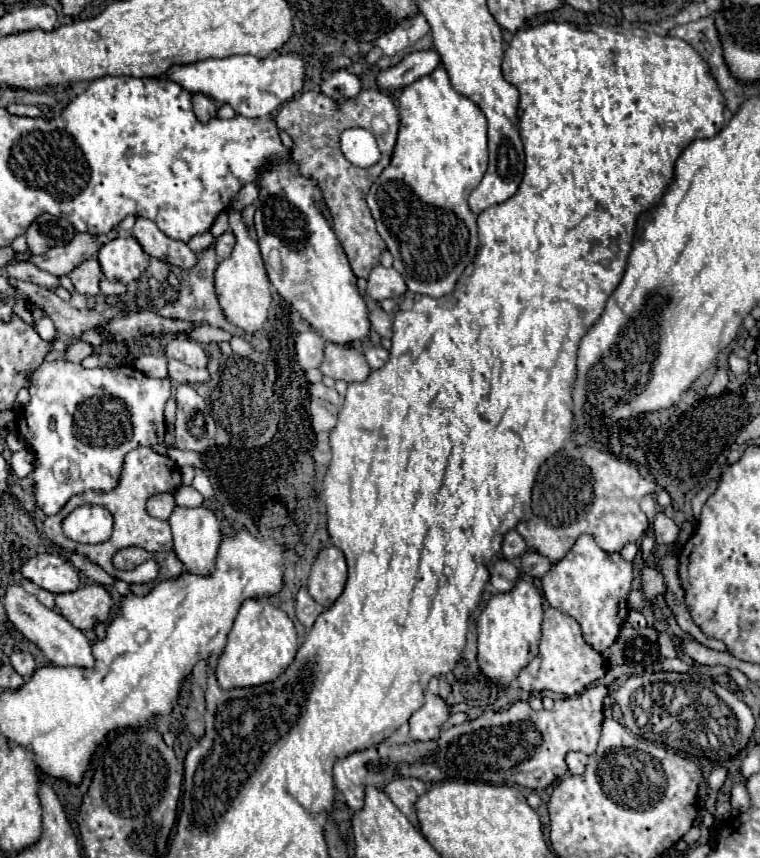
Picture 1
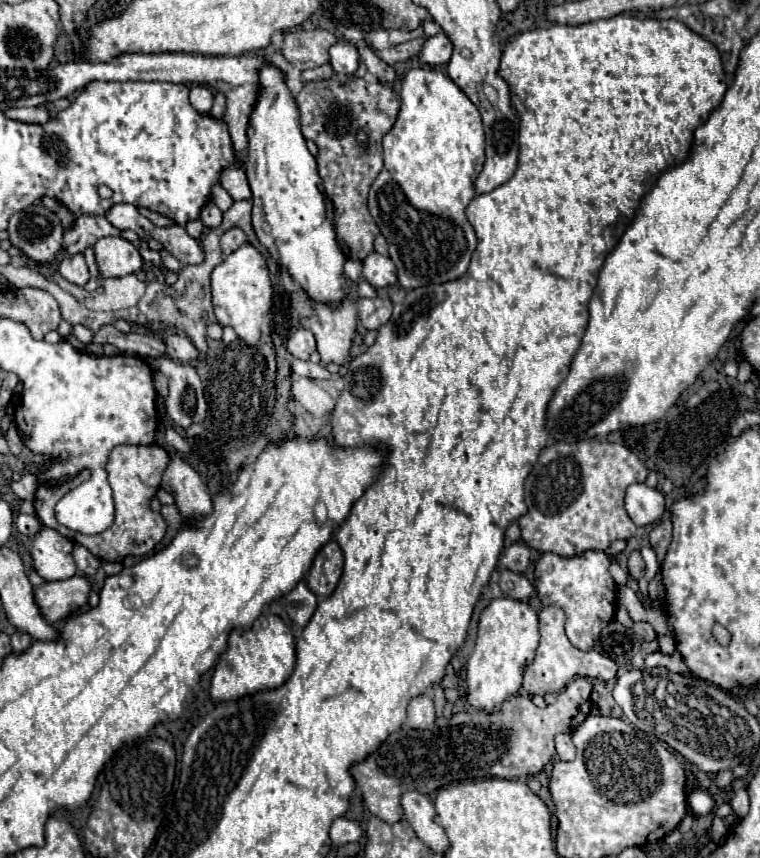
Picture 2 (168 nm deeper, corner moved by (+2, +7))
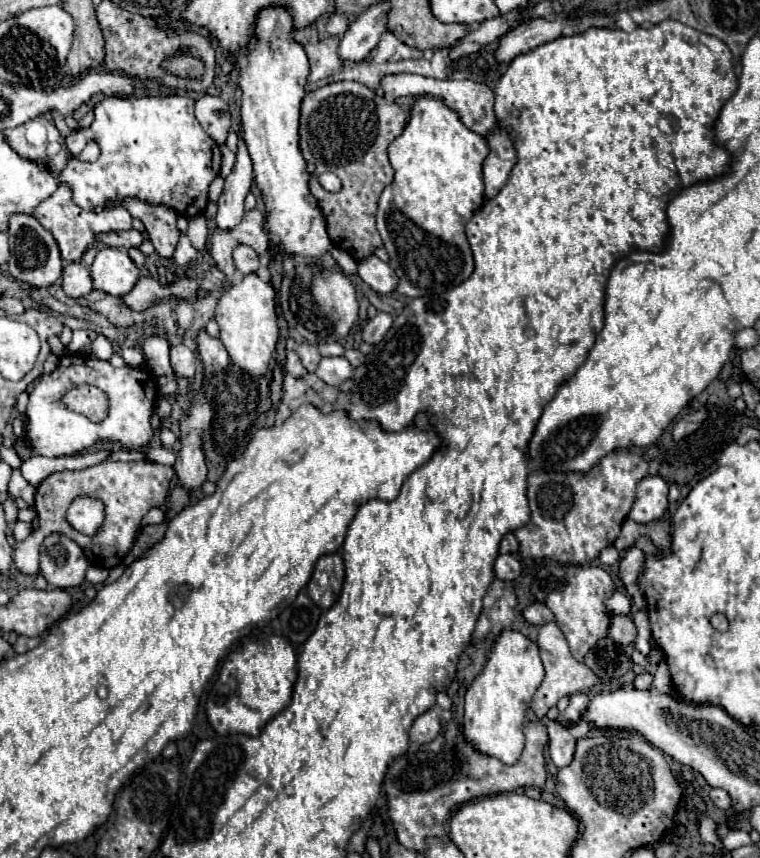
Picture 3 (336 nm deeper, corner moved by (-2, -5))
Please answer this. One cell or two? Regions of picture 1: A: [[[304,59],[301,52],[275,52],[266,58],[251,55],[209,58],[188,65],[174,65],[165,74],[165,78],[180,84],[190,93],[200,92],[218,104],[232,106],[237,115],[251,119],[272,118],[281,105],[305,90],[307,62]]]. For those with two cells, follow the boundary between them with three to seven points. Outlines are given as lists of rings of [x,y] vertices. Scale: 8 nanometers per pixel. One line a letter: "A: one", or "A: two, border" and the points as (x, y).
A: one

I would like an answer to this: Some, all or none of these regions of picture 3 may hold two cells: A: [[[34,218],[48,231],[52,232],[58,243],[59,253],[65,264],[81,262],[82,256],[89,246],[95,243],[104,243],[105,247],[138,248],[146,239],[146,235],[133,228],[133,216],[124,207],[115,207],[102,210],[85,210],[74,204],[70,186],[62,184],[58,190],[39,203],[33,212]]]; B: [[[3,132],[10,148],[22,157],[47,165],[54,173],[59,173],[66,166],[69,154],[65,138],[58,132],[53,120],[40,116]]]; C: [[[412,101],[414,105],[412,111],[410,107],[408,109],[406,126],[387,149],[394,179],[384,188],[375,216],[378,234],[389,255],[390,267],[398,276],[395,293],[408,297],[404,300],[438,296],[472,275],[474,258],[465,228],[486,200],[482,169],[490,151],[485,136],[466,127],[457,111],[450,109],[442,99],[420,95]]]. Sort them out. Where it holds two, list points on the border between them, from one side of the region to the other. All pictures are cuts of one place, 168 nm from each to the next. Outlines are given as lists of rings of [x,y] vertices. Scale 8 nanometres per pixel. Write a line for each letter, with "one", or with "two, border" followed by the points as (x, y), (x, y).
A: two, border (132, 228), (100, 232), (94, 238), (95, 240)
B: one
C: one

